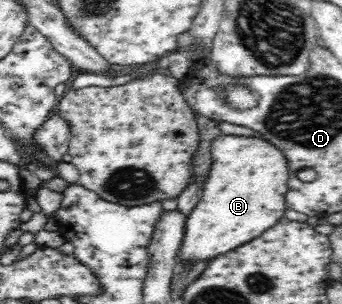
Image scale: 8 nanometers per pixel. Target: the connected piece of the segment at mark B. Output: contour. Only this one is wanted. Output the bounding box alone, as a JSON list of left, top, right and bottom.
[179,134,289,264]

